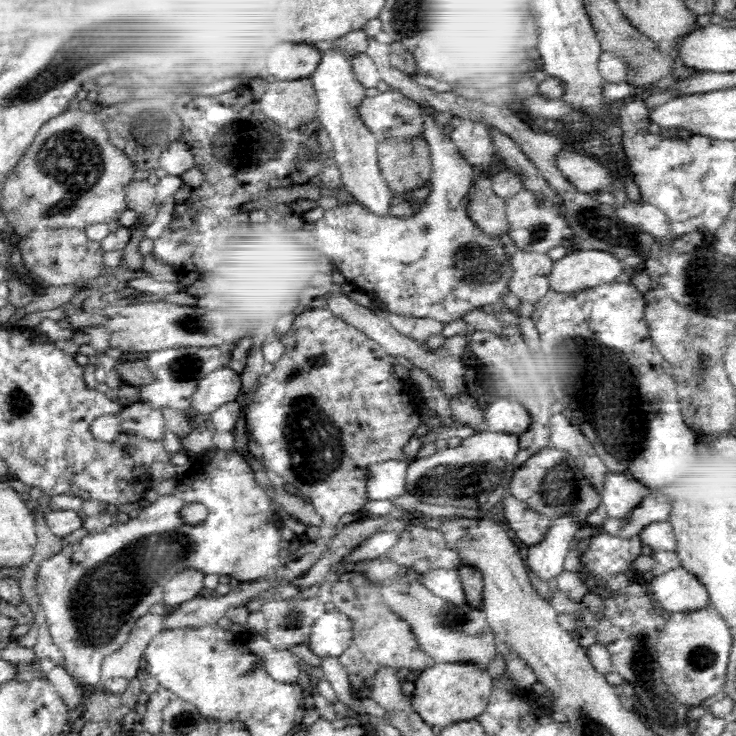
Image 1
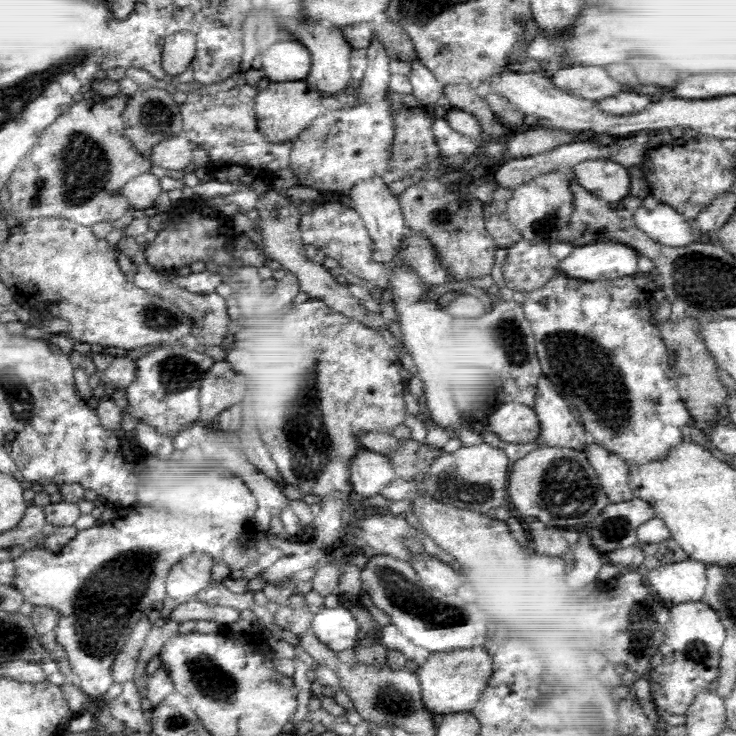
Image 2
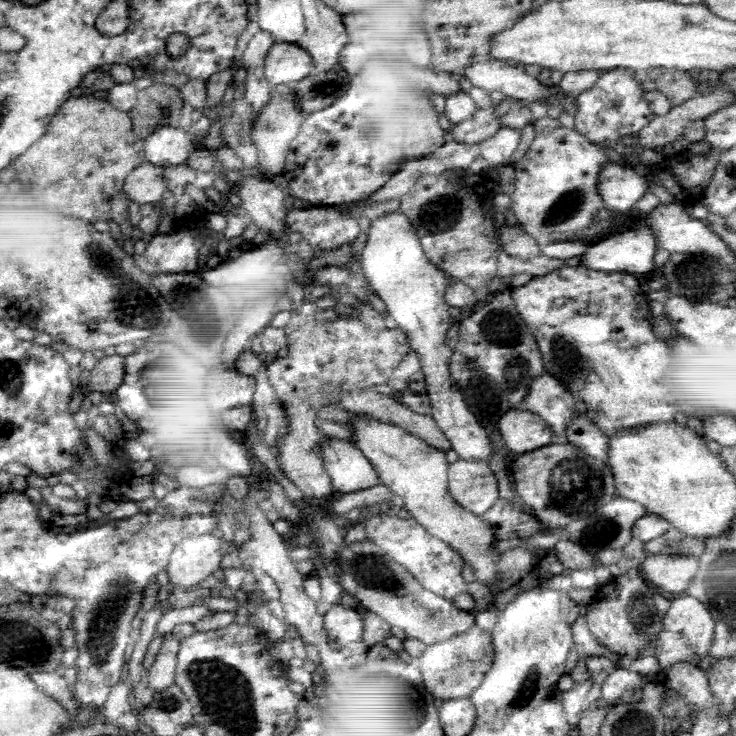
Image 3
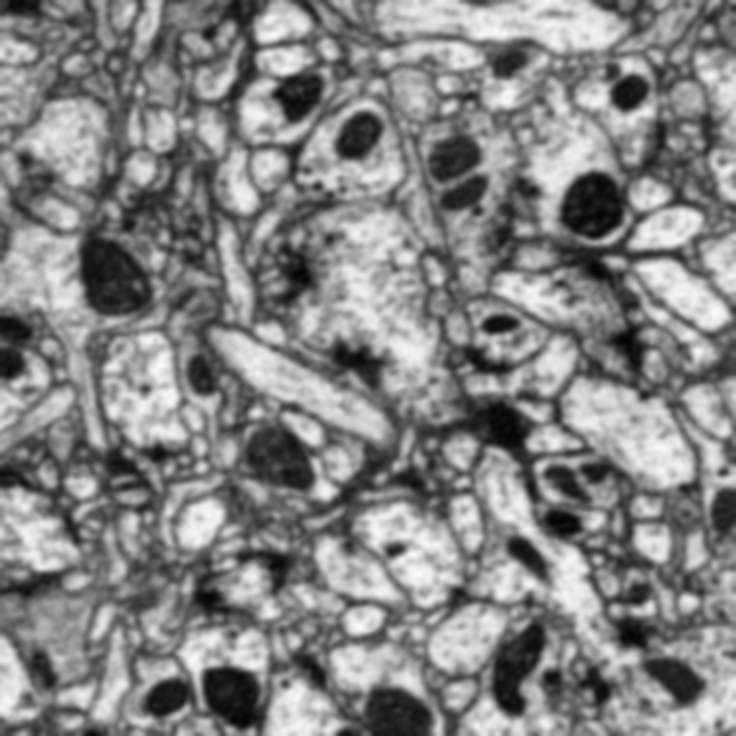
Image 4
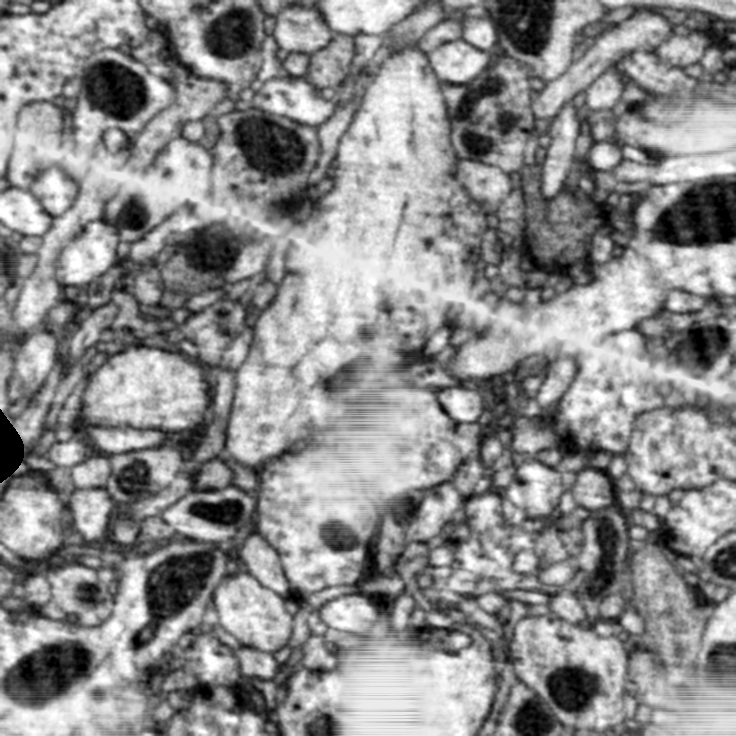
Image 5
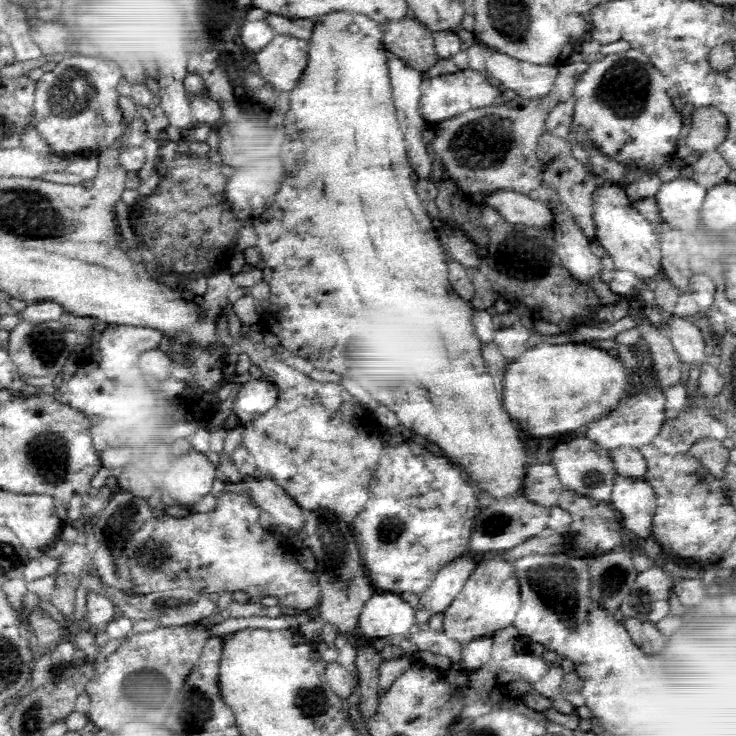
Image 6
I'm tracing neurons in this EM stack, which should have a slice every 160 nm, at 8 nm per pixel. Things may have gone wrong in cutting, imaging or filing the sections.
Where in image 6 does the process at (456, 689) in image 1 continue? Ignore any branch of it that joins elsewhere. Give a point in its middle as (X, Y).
(491, 598)

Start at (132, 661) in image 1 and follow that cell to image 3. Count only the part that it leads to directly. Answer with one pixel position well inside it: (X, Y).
(118, 709)

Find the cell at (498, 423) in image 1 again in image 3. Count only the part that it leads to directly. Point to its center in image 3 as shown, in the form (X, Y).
(525, 432)

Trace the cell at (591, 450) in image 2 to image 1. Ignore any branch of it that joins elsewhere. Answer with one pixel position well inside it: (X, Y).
(621, 492)

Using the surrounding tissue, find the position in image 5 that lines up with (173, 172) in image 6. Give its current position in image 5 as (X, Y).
(570, 175)

